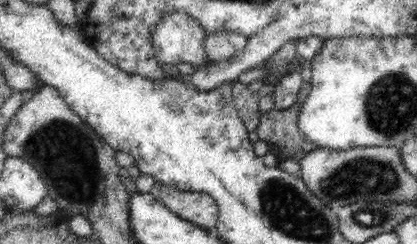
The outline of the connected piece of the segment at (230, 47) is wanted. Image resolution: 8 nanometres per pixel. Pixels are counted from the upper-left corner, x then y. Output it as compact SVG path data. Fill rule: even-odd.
M232 31L210 33L204 42L206 63L217 63L232 58L246 46L248 39L246 35Z

